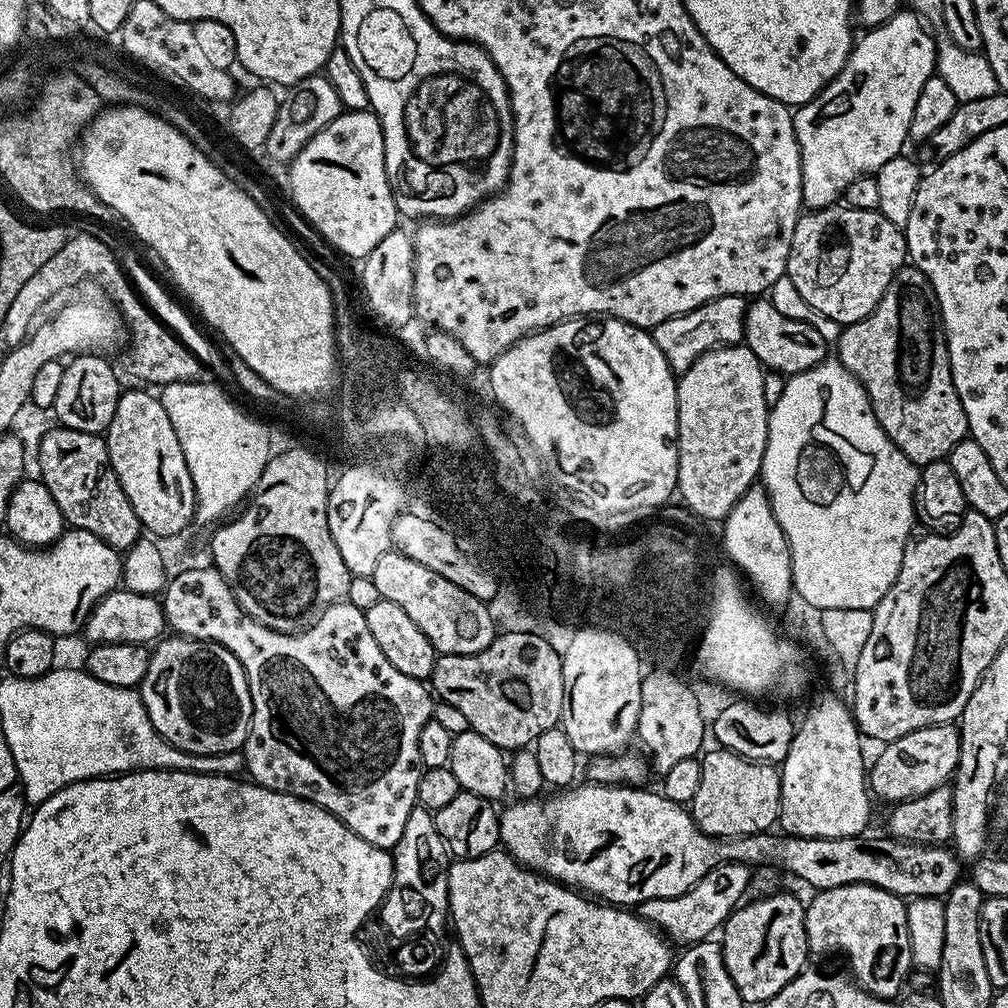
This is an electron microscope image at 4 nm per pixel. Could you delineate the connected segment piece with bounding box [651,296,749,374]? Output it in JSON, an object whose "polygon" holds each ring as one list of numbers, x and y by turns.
{"polygon":[[719,296,686,314,678,314,674,318,666,318,666,322,658,322,658,326,651,329,652,337,658,350,662,350,662,358,666,358,672,373,690,370,692,363,710,350,741,343,748,305,749,301,743,296]]}

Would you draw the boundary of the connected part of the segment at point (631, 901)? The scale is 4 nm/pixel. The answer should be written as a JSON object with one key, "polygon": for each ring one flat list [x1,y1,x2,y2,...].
{"polygon":[[584,782,581,788,569,787,556,794,553,800,543,798,517,799,500,812,500,844,517,864,540,873,573,890,591,894,612,906,639,906,654,898,674,898,699,882,710,870,720,864,773,864,793,872,805,880,812,890,869,884,878,886,901,898,934,896,943,898,962,879,961,857,951,847,938,844,908,844,893,840,887,834,852,837,800,837,785,834,772,836,771,831,753,836,708,836,692,820,687,807,670,802,659,791,647,792,644,786,621,786]]}

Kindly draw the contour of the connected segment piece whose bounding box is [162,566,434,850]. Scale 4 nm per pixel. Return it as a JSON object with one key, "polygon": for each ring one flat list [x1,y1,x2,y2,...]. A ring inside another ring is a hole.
{"polygon":[[212,566,206,569,194,568,173,575,162,592,162,603,167,627,175,635,189,636,195,640,209,640,218,646,226,646,226,650,230,650,230,654,234,654,234,658,238,658,238,662,246,674,252,699,252,729,248,731,248,738,242,749,247,775,252,775,249,777,263,788,269,788,275,792,285,792,322,806,327,812,337,816,347,828,354,830,354,834,358,834,358,838,366,838,366,842,370,842,370,846,389,850,395,848,398,838,402,838,402,826,406,826,406,818,410,818,410,810,417,807,416,795,422,771,418,754,418,734,422,734,422,726,426,726,426,722,433,719,434,700,429,689,421,681,402,674,402,670,398,670,392,665,390,658,386,658,386,654,382,654,378,642,374,642,374,634,370,634,368,629,368,623,364,617,365,609,347,602,331,604,304,631,275,632,254,622,254,618,250,618,240,609,240,603,234,598,232,587]]}

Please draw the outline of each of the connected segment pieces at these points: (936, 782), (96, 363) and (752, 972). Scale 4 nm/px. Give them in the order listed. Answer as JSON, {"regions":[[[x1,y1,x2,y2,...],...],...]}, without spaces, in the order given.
{"regions":[[[955,723,931,724,925,728,914,730,897,740,887,741,884,748,876,756,876,761,870,764,870,788,887,802,899,802,902,800,914,800,916,797,926,794,930,790,947,785,953,772,958,766,958,754,960,753,960,730]],[[76,354,64,364,62,386,58,386,54,409,54,415,60,419,57,421,63,427,97,434,107,433,114,410,118,410,122,385,115,370,104,360,107,359,100,354]],[[776,892,773,896,764,896,761,900,749,899,741,903,736,911,731,912,722,925,722,951,726,970,730,978,734,978,734,986,744,1000,745,1005,763,1005,765,1000,774,998,778,990,782,990,798,973,805,971,804,964,810,957,806,926,804,925,805,901,791,896,788,892]]]}

